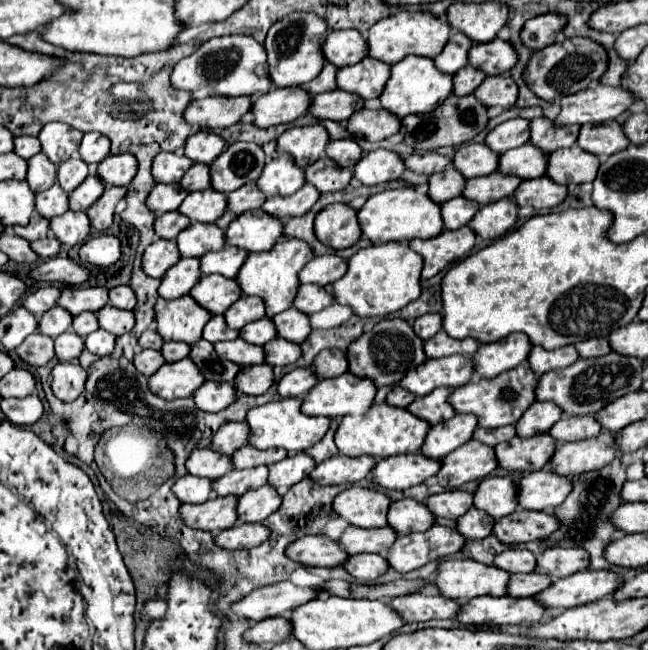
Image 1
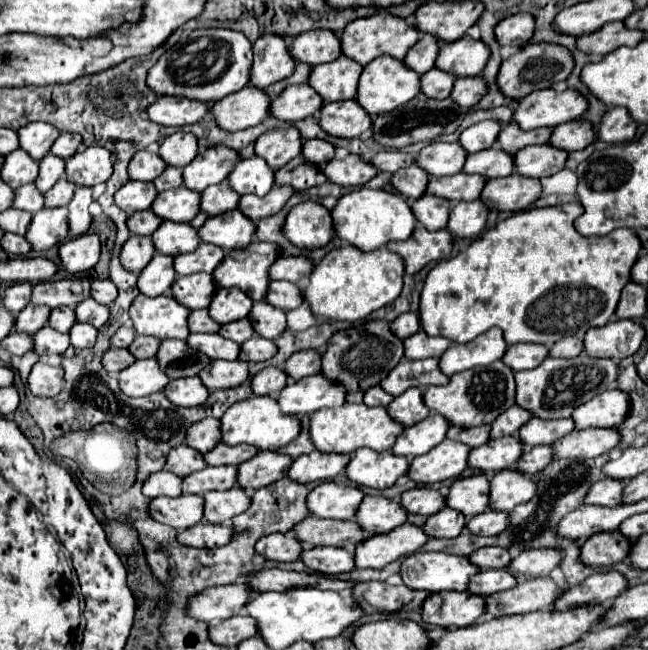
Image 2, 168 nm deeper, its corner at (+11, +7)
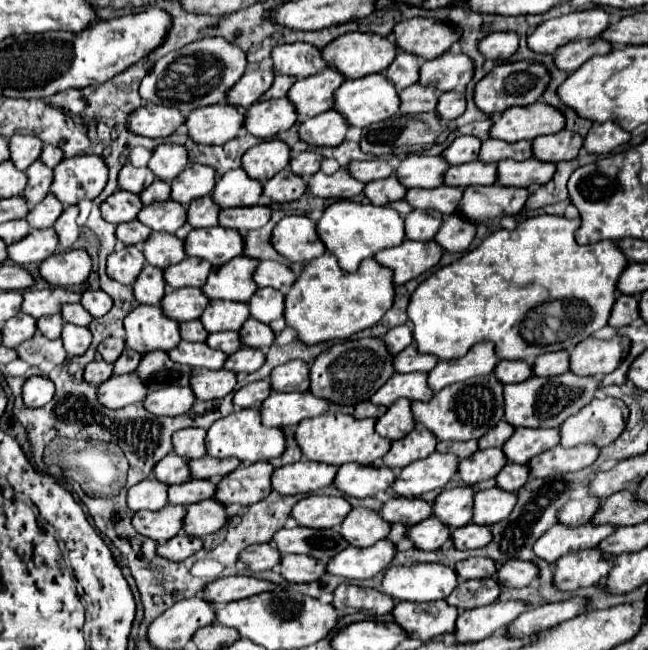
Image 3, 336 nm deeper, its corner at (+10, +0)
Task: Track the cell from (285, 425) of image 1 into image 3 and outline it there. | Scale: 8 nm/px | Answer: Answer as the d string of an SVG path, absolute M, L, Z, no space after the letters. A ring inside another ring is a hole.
M234 410L230 416L214 422L206 434L206 450L212 458L228 458L234 456L242 460L242 464L254 464L260 460L272 460L282 456L286 450L286 438L280 428L266 428L262 426L260 410Z

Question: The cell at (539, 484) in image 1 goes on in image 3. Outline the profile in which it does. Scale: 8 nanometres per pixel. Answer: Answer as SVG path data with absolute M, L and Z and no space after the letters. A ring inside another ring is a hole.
M498 486L488 488L488 490L480 490L474 496L474 524L482 524L482 526L492 526L500 520L506 520L510 516L510 512L514 510L518 498L516 494L510 494Z

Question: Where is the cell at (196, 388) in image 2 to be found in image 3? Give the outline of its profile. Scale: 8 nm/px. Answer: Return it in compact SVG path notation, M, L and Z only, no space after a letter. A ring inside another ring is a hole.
M160 388L146 396L144 408L156 416L178 416L190 412L196 396L190 388Z

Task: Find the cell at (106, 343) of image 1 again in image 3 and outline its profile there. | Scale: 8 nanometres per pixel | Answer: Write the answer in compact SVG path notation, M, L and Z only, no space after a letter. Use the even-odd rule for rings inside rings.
M64 324L62 342L64 342L68 356L80 356L88 350L88 346L92 342L92 334L88 328L82 328L76 324Z

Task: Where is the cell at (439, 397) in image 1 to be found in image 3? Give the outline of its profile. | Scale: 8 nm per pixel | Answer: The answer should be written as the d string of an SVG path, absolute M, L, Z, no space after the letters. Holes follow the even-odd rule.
M396 400L384 416L376 422L376 432L380 436L386 436L390 440L398 440L414 430L414 416L410 416L410 402L408 400Z

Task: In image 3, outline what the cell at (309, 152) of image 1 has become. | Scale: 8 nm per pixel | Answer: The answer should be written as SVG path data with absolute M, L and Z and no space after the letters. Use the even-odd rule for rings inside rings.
M262 140L242 156L246 174L254 180L266 182L290 164L290 148L282 140Z

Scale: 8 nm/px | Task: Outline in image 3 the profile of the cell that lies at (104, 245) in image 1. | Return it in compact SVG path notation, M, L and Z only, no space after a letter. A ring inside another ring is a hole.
M86 250L56 252L40 264L40 274L54 286L74 286L88 280L92 258Z

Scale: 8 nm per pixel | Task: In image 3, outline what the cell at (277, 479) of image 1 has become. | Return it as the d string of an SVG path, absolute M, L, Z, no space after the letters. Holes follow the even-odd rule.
M270 462L240 466L218 482L214 498L218 498L224 506L250 506L258 500L264 500L272 492L272 472L274 468Z

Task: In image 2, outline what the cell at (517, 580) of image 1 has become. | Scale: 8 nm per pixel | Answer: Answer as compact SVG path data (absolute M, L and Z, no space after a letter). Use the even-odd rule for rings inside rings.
M489 569L489 571L479 571L469 579L467 591L485 597L489 593L511 589L513 585L517 585L517 579L513 579L511 573L503 569Z

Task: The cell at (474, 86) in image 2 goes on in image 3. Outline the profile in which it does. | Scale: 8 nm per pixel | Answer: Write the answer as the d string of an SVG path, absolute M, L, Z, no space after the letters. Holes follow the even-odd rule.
M442 92L438 98L438 114L444 122L450 122L462 116L466 110L466 96L464 92Z

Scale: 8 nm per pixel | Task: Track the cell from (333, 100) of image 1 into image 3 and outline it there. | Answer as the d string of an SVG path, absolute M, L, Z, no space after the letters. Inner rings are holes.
M264 100L246 110L244 128L258 138L272 138L278 132L292 128L296 120L298 114L294 112L294 104L290 104L290 100Z

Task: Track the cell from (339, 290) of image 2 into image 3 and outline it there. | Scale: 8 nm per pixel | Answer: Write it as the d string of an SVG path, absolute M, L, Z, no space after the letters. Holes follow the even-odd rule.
M332 254L308 262L286 294L286 324L298 332L304 344L344 340L356 332L372 328L394 302L394 270L366 258L358 272L342 272Z

